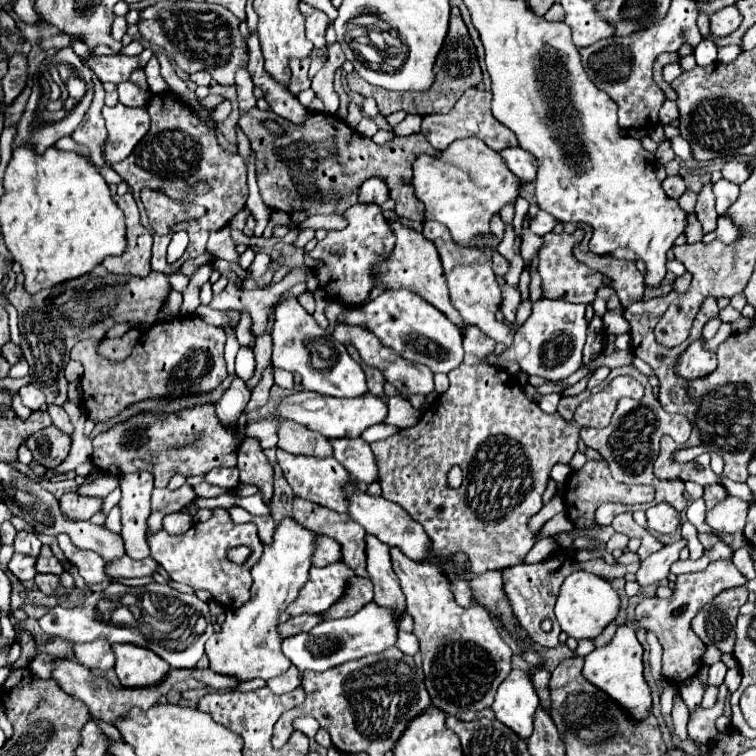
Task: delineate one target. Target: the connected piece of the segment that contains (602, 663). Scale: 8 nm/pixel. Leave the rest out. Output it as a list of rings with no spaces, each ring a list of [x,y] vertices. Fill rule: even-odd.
[[[619,625],[613,639],[597,647],[585,657],[583,675],[587,681],[591,681],[595,687],[603,689],[615,703],[619,703],[623,709],[629,711],[631,717],[645,717],[651,709],[651,689],[643,679],[643,647],[639,645],[635,631],[631,625]]]

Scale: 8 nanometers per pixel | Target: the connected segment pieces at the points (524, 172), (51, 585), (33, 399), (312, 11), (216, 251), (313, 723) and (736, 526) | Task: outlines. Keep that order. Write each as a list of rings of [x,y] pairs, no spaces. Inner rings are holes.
[[[507,147],[507,149],[501,149],[499,155],[505,159],[509,171],[513,171],[523,183],[535,181],[537,159],[529,151],[525,151],[521,147]]]
[[[37,573],[35,575],[35,585],[39,587],[39,591],[41,593],[45,593],[45,595],[51,595],[53,591],[55,591],[55,587],[57,587],[57,575],[43,575],[43,573]]]
[[[25,385],[19,389],[19,395],[21,395],[21,401],[25,407],[29,407],[31,411],[37,411],[45,405],[45,395],[41,389],[33,387],[33,385]]]
[[[303,1],[299,3],[299,11],[305,17],[307,39],[315,45],[315,49],[323,49],[325,47],[325,31],[329,27],[329,17],[323,11],[319,11],[319,9],[303,3]]]
[[[228,225],[221,230],[212,232],[206,250],[218,258],[239,264],[240,255],[236,251],[236,244],[233,242],[230,233],[231,228]]]
[[[305,716],[297,718],[294,721],[293,727],[294,730],[302,731],[307,735],[307,737],[309,737],[309,739],[313,739],[313,737],[315,737],[315,733],[319,731],[320,725],[315,718]]]
[[[727,497],[717,509],[707,511],[707,525],[723,533],[743,533],[749,503],[739,497]]]

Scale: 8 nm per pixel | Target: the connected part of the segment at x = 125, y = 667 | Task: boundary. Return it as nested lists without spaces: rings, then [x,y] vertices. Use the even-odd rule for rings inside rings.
[[[113,643],[111,647],[115,653],[115,673],[125,687],[153,685],[169,671],[169,665],[161,657],[141,645]]]

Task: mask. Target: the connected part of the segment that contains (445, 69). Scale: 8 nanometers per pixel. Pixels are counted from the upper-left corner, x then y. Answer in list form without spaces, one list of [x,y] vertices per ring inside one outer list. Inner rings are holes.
[[[451,7],[451,21],[449,21],[449,35],[445,37],[445,43],[437,55],[437,61],[433,65],[433,73],[435,73],[435,81],[427,91],[387,91],[375,85],[369,85],[361,75],[347,73],[347,85],[351,91],[361,93],[363,97],[373,97],[377,101],[377,107],[381,111],[383,117],[387,117],[389,113],[395,111],[405,111],[405,113],[419,113],[419,115],[431,115],[431,113],[449,113],[453,109],[453,105],[461,99],[461,95],[471,89],[477,87],[483,79],[481,75],[481,67],[477,61],[477,51],[475,45],[469,37],[469,31],[463,23],[463,17],[459,13],[457,7]]]

